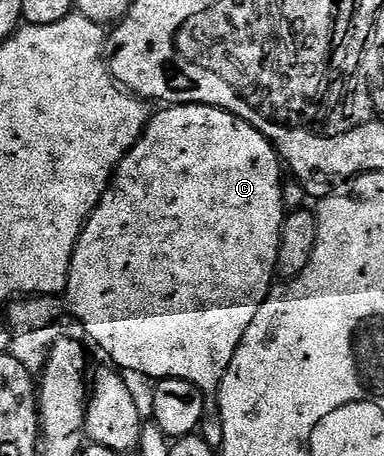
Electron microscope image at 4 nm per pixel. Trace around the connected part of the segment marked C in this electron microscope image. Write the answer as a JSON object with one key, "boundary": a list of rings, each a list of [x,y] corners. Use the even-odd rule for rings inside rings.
{"boundary":[[[171,105],[159,109],[162,110],[155,112],[147,121],[146,130],[139,141],[115,167],[110,186],[104,191],[100,203],[82,229],[66,280],[65,308],[69,316],[82,326],[83,334],[87,338],[90,336],[115,361],[113,364],[119,370],[127,374],[143,373],[158,381],[184,379],[195,385],[203,395],[214,395],[232,363],[232,355],[236,355],[236,347],[240,347],[240,339],[244,339],[244,331],[248,331],[252,319],[256,319],[256,311],[260,311],[276,281],[284,220],[284,165],[280,160],[279,150],[275,149],[264,134],[226,109],[218,109],[214,105]]]}

